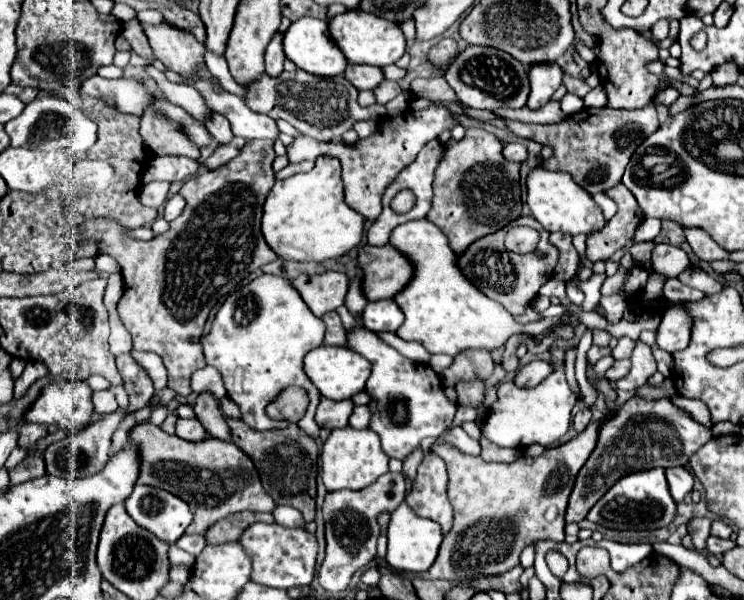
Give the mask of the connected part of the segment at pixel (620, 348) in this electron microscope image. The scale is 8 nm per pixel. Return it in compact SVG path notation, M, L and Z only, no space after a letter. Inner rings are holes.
M629 337L619 339L617 347L611 351L613 359L625 359L625 357L629 357L629 355L631 355L631 351L633 351L633 345L635 345L635 341L631 341Z

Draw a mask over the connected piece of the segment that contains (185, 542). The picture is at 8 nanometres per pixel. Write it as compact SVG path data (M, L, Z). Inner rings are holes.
M185 533L185 535L179 537L179 541L175 545L185 549L187 553L191 553L193 557L197 557L207 547L207 539L205 539L205 535L197 535L197 533L189 535L189 533Z

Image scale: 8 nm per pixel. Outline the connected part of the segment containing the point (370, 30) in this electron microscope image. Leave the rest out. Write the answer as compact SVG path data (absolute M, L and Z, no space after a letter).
M361 9L345 11L341 15L335 15L329 19L329 33L333 41L343 49L345 57L351 63L365 63L365 65L375 65L375 63L395 63L403 53L405 53L405 35L399 25L395 25L389 19L381 19L373 13L365 13Z

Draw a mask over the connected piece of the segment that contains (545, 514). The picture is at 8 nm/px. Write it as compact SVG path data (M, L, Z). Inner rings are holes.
M613 385L603 395L609 411L603 419L591 423L583 433L579 433L571 441L547 449L539 457L521 457L511 465L487 463L481 457L463 455L451 445L433 445L431 451L439 453L439 457L447 463L449 471L449 501L455 513L453 527L445 535L439 555L429 571L425 573L393 571L393 573L407 579L449 579L449 581L465 581L477 575L501 575L511 567L519 565L519 555L525 545L535 541L561 543L565 539L563 515L567 509L567 497L571 495L575 477L597 445L601 423L615 411L617 393Z

